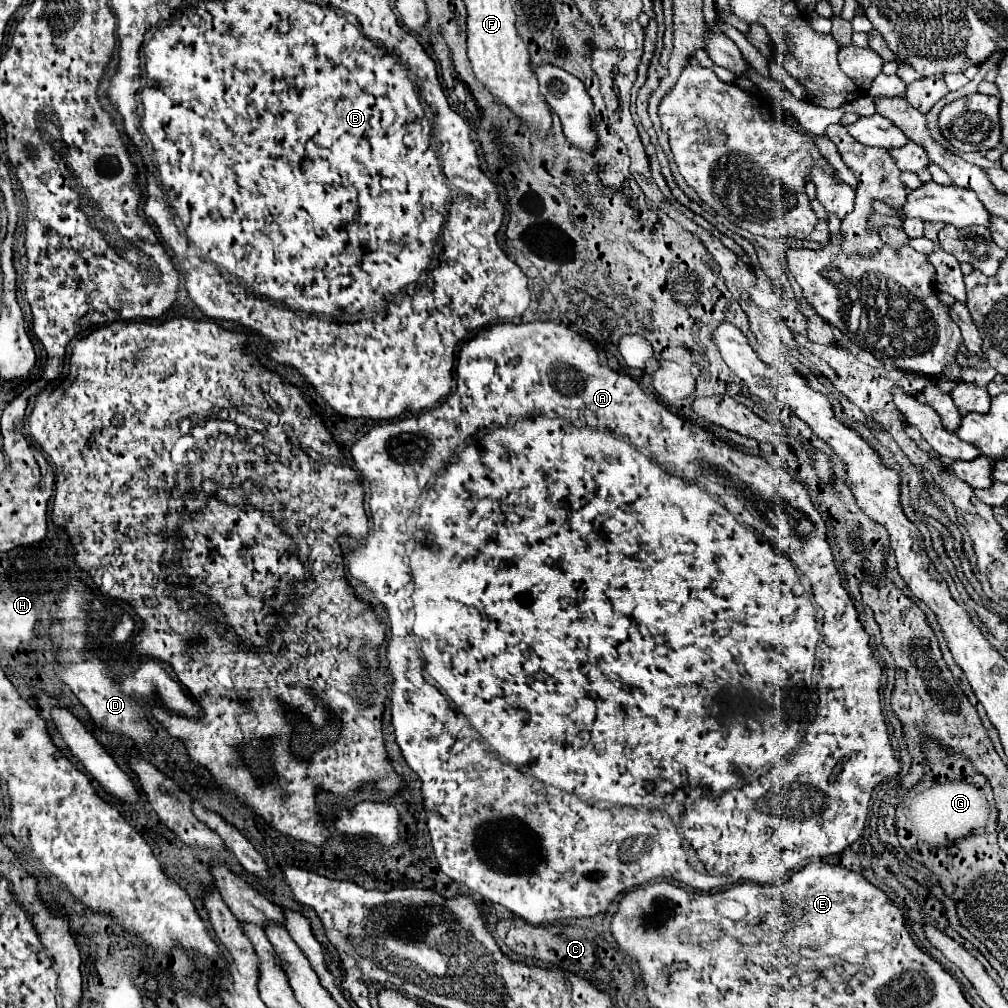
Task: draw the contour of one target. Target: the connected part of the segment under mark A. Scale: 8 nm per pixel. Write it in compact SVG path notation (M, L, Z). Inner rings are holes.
M506 322L506 324L494 324L494 326L490 326L490 328L484 328L484 330L480 330L480 332L478 332L478 334L476 334L476 336L474 336L474 338L472 338L472 340L468 340L468 341L466 341L466 342L465 342L465 343L463 343L463 345L462 345L462 346L461 346L461 349L460 349L460 351L459 351L459 354L458 354L458 360L457 360L457 363L458 363L458 364L456 364L456 375L457 375L457 389L456 389L456 392L454 392L454 394L450 394L450 396L448 396L448 398L446 398L446 402L442 402L442 404L440 404L440 406L438 406L438 408L432 408L432 410L426 410L426 412L420 412L420 414L418 414L418 416L410 416L410 418L406 418L406 420L400 420L400 422L392 422L392 424L388 424L388 422L386 422L386 424L380 424L380 426L376 426L376 428L372 428L372 430L370 430L370 432L368 432L368 434L366 434L366 436L364 436L364 438L360 438L360 440L358 440L358 442L356 442L356 444L354 444L354 448L352 448L352 458L354 458L354 462L356 462L356 470L358 470L358 472L360 472L360 474L362 474L362 478L364 478L364 480L368 480L368 482L372 482L372 484L374 484L374 494L372 494L372 496L370 496L370 514L372 514L372 522L374 522L374 530L372 530L372 532L370 532L370 536L368 536L368 538L366 538L366 546L364 546L364 548L362 548L362 550L358 550L358 552L352 552L352 554L350 554L350 556L348 556L348 570L350 570L350 576L352 576L352 578L356 578L356 580L360 580L360 582L364 582L364 584L366 584L366 588L370 588L370 594L372 594L372 598L374 598L374 602L378 602L378 604L384 604L384 608L386 608L386 616L388 616L388 622L390 622L390 632L392 632L392 638L390 638L390 644L388 644L388 662L390 662L390 676L392 676L392 678L394 678L394 682L392 682L392 726L394 726L394 732L396 732L396 742L398 742L398 746L400 746L400 750L402 750L402 756L404 756L404 760L406 760L406 764L408 764L408 766L410 766L410 768L412 768L412 770L414 770L414 772L416 772L416 774L418 774L418 776L420 776L420 780L422 780L422 794L424 794L424 808L426 808L426 814L428 814L428 828L430 828L430 838L432 838L432 846L434 846L434 854L436 854L436 860L438 860L438 864L440 864L440 870L442 870L442 872L444 872L444 874L446 874L446 876L450 876L450 878L452 878L452 880L454 880L454 882L458 882L458 884L466 884L466 886L468 886L468 888L470 888L470 890L472 890L472 892L478 892L478 894L480 894L480 896L484 896L484 898L488 898L488 900L490 900L490 902L496 902L496 904L502 904L502 906L506 906L506 908L508 908L508 910L510 910L510 912L514 912L514 914L516 914L516 916L520 916L520 918L522 918L522 920L526 920L526 922L530 922L530 924L550 924L550 922L556 922L556 920L560 920L560 918L582 918L582 916L596 916L596 914L600 914L600 912L604 912L604 910L606 910L606 908L608 908L608 906L610 906L610 902L612 902L612 900L614 900L614 898L616 898L616 896L618 896L618 894L620 894L620 892L624 892L624 890L630 890L630 888L634 888L634 886L640 886L640 884L646 884L646 882L650 882L650 880L656 880L656 878L670 878L670 880L676 880L676 882L682 882L682 884L686 884L686 886L690 886L690 888L696 888L696 890L712 890L712 888L720 888L720 886L726 886L726 884L736 884L736 882L742 882L742 880L752 880L752 882L758 882L758 884L776 884L776 882L780 882L780 880L782 880L782 878L788 878L788 876L790 876L790 874L792 874L792 872L794 872L794 870L796 870L796 868L798 868L798 866L800 866L800 864L804 864L804 862L808 862L808 860L810 860L810 858L822 858L822 856L830 856L830 854L838 854L838 852L842 852L842 850L844 850L844 848L846 848L846 846L850 846L850 844L852 844L852 842L854 842L854 840L858 840L858 836L860 836L860 834L862 834L862 830L864 830L864 822L866 822L866 818L868 818L868 804L870 804L870 794L872 794L872 790L874 790L874 786L876 786L876 784L880 784L880 782L882 782L882 780L884 780L884 778L890 778L890 776L894 776L894 774L896 774L896 772L898 772L898 770L900 770L900 764L898 764L898 762L896 762L896 758L894 758L894 750L892 750L892 746L890 746L890 738L888 738L888 732L886 732L886 724L884 724L884 716L882 716L882 706L880 706L880 694L878 694L878 688L880 688L880 678L882 678L882 668L880 668L880 666L878 666L878 662L876 662L876 660L874 660L874 656L872 656L872 650L870 650L870 646L868 646L868 634L866 634L866 632L864 632L864 628L862 628L862 624L860 624L860 622L858 622L858 612L856 612L856 608L854 608L854 604L852 604L852 600L850 600L850 596L848 596L848 592L846 592L846 588L844 588L844 586L842 586L842 578L840 578L840 572L838 572L838 568L836 568L836 564L834 564L834 556L832 556L832 552L830 552L830 546L828 546L828 542L826 542L826 522L824 522L824 520L822 520L822 518L820 518L820 514L818 514L818 512L816 512L816 508L814 508L814 506L812 506L812 502L810 502L810 496L808 496L808 493L807 493L807 491L806 491L806 490L805 490L805 488L804 488L804 486L803 486L803 485L802 485L802 484L801 484L801 483L799 483L799 482L797 482L797 481L792 481L792 482L789 482L789 483L784 483L784 482L782 482L782 480L780 480L780 478L778 478L778 476L776 476L776 474L774 474L774 468L772 468L772 466L770 466L770 464L768 464L768 462L766 462L766 460L764 460L764 458L760 458L760 456L752 456L752 454L744 454L744 452L740 452L740 450L736 450L736 448L732 448L732 446L728 446L728 444L726 444L726 442L722 442L722 440L718 440L718 438L716 438L716 436L712 436L712 434L710 434L710 432L706 432L706 430L704 430L704 428L700 428L700 426L694 426L694 424L692 424L692 422L688 422L688 420L684 420L684 418L680 418L680 416L678 416L678 414L674 414L674 412L670 412L670 410L668 410L668 408L666 408L666 406L664 406L664 404L660 404L660 402L658 402L658 400L656 400L656 396L652 396L652 394L644 394L644 392L642 392L642 388L640 388L640 386L638 386L638 382L636 382L636 380L632 380L632 378L630 378L630 376L626 376L626 374L620 374L620 372L616 372L616 370L610 370L610 366L608 366L608 358L606 358L606 352L604 352L604 350L598 350L598 348L596 348L596 346L594 346L594 344L592 344L592 342L588 342L588 340L586 340L586 338L584 338L584 336L580 336L580 334L578 334L578 332L572 332L572 330L570 330L570 328L566 328L566 326L562 326L562 324L556 324L556 322L528 322L528 324L512 324L512 322ZM478 433L479 433L479 438L478 438L478 440L474 440L474 442L472 442L472 444L468 444L468 446L466 446L466 448L464 448L464 444L466 444L466 438L468 438L468 436L476 436L476 434L478 434ZM644 451L645 451L645 452L650 452L650 454L652 454L652 456L656 456L656 458L658 458L658 462L660 462L660 466L664 466L664 470L668 470L668 472L670 472L670 474L666 474L666 472L664 472L664 470L662 470L662 468L660 468L660 466L658 466L658 464L656 464L656 461L655 461L655 460L654 460L654 459L653 459L653 458L652 458L652 457L651 457L651 456L650 456L650 455L649 455L649 454L648 454L648 453L644 453ZM446 454L456 454L456 456L454 456L454 460L452 460L452 462L450 462L450 464L448 464L448 456L446 456ZM716 702L718 702L718 704L720 704L720 714L712 714L712 706L714 706L714 704L716 704ZM482 740L484 740L484 742L488 742L488 746L490 746L490 750L492 750L492 752L494 752L494 754L496 754L496 756L498 756L498 758L500 758L500 760L502 760L502 762L508 762L508 764L512 764L512 766L508 766L508 764L502 764L502 762L500 762L500 760L498 760L498 758L494 758L494 754L492 754L492 752L490 752L490 750L488 750L488 746L486 746L486 744L484 744L484 742L482 742ZM576 796L580 796L580 798L584 798L584 800L592 800L592 802L610 802L610 804L620 804L620 806L612 806L612 808L598 808L598 806L592 806L592 804L588 804L588 802L584 802L584 800L580 800L580 798L576 798ZM686 800L688 800L688 804L686 804L686 808L684 808L684 810L682 810L682 812L679 812L679 810L681 810L681 809L682 809L682 805L681 805L681 804L679 804L679 803L677 803L677 802L686 802ZM480 840L486 840L486 842L494 842L494 844L512 844L512 846L516 846L516 848L522 848L522 850L524 850L524 852L526 852L526 856L524 856L524 860L522 860L522 862L520 862L520 866L518 866L518 870L516 870L516 872L500 872L500 870L494 870L494 868L490 868L490 866L488 866L488 864L484 864L484 862L482 862L482 858L480 858L480 854L478 854L478 848L476 848L476 846L480 846Z

